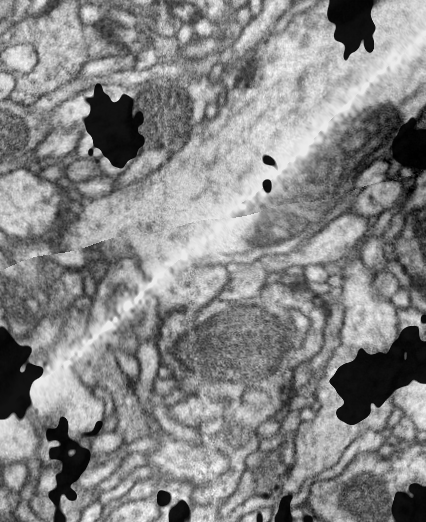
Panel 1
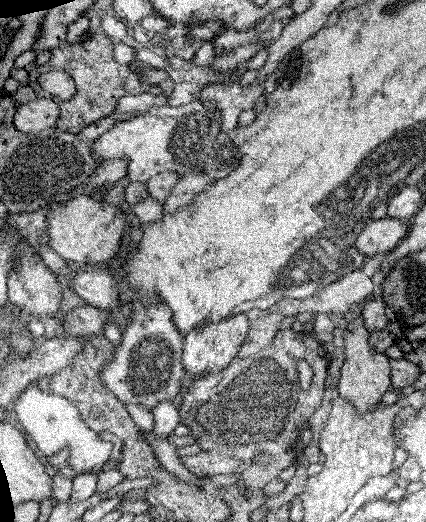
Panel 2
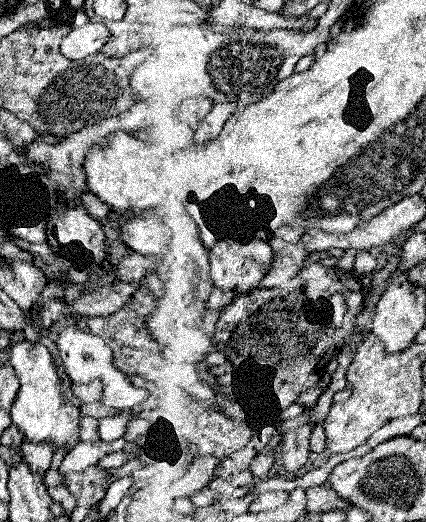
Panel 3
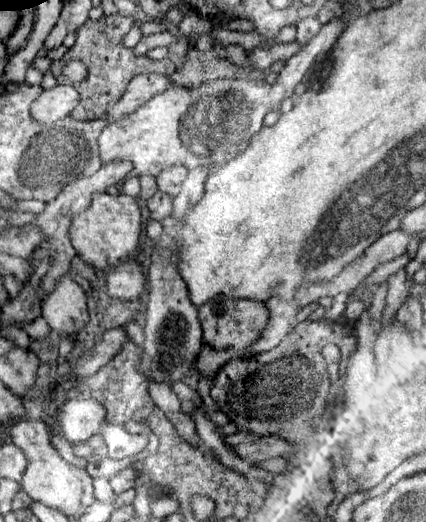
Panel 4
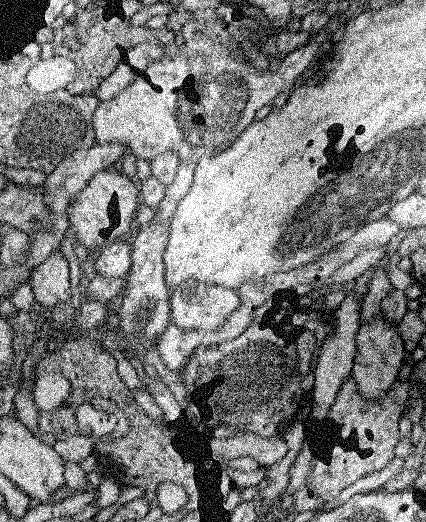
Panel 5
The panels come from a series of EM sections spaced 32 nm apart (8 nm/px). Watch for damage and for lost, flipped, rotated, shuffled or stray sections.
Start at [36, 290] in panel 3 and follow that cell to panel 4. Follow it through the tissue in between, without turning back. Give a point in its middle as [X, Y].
[18, 371]

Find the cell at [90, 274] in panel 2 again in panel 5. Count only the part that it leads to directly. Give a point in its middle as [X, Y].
[116, 260]

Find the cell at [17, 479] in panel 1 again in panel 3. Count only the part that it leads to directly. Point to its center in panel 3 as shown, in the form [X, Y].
[39, 457]

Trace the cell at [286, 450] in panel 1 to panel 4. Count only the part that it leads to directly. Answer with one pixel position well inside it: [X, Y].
[348, 486]

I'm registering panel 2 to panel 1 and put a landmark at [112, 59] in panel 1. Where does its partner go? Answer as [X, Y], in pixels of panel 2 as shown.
[146, 96]

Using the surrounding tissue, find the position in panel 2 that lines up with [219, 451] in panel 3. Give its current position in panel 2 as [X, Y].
[197, 521]

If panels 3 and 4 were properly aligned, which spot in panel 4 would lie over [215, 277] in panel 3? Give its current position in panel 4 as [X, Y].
[205, 338]

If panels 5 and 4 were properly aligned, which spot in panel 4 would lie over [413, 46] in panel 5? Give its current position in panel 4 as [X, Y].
[414, 47]

